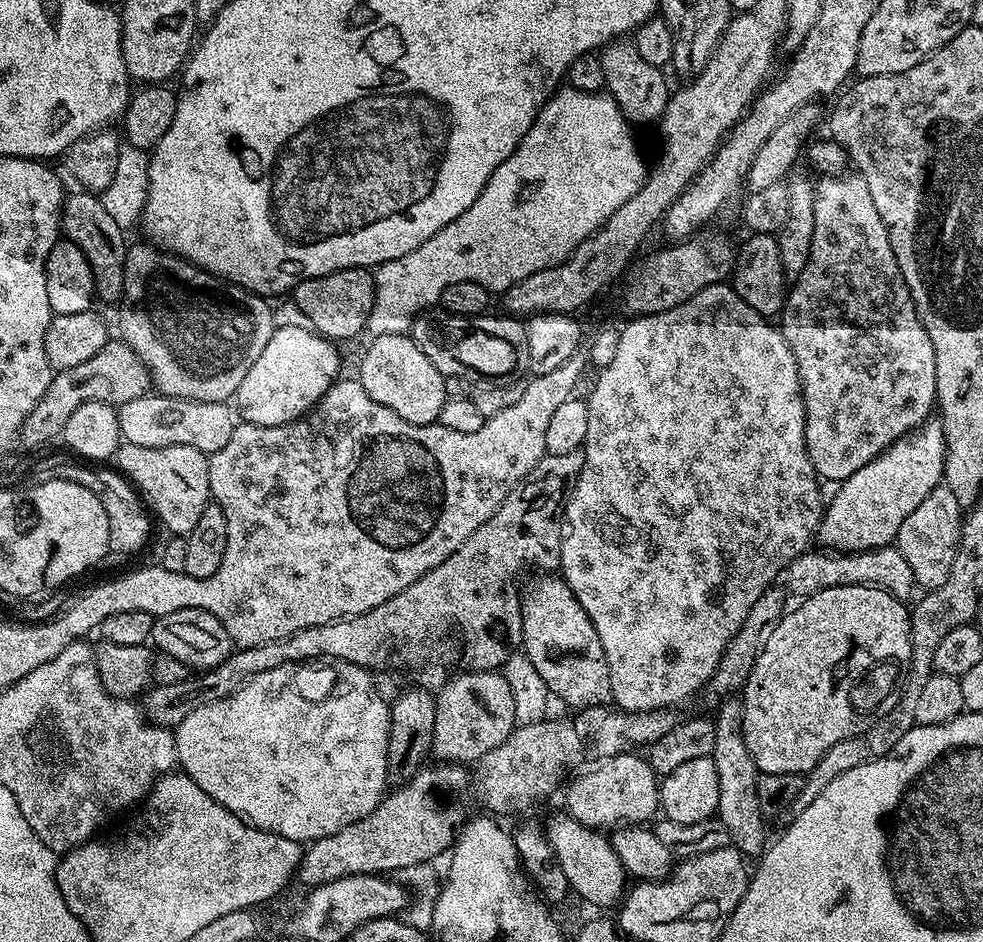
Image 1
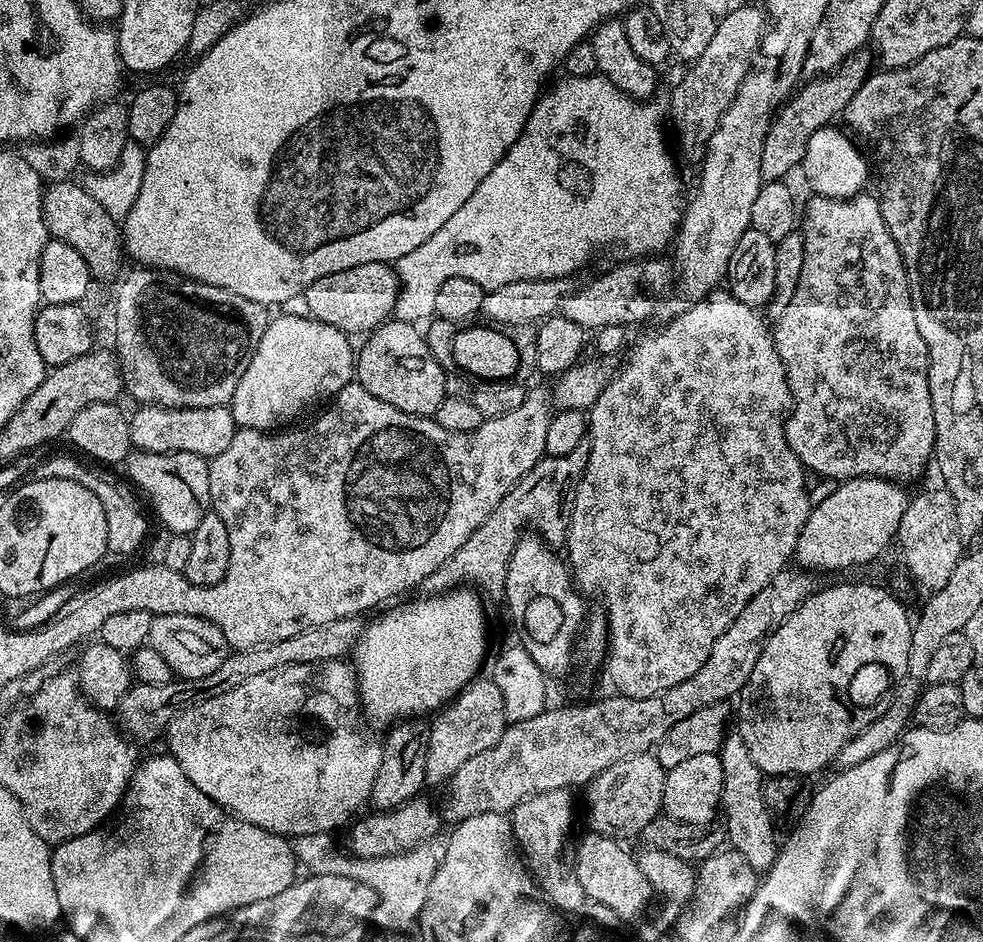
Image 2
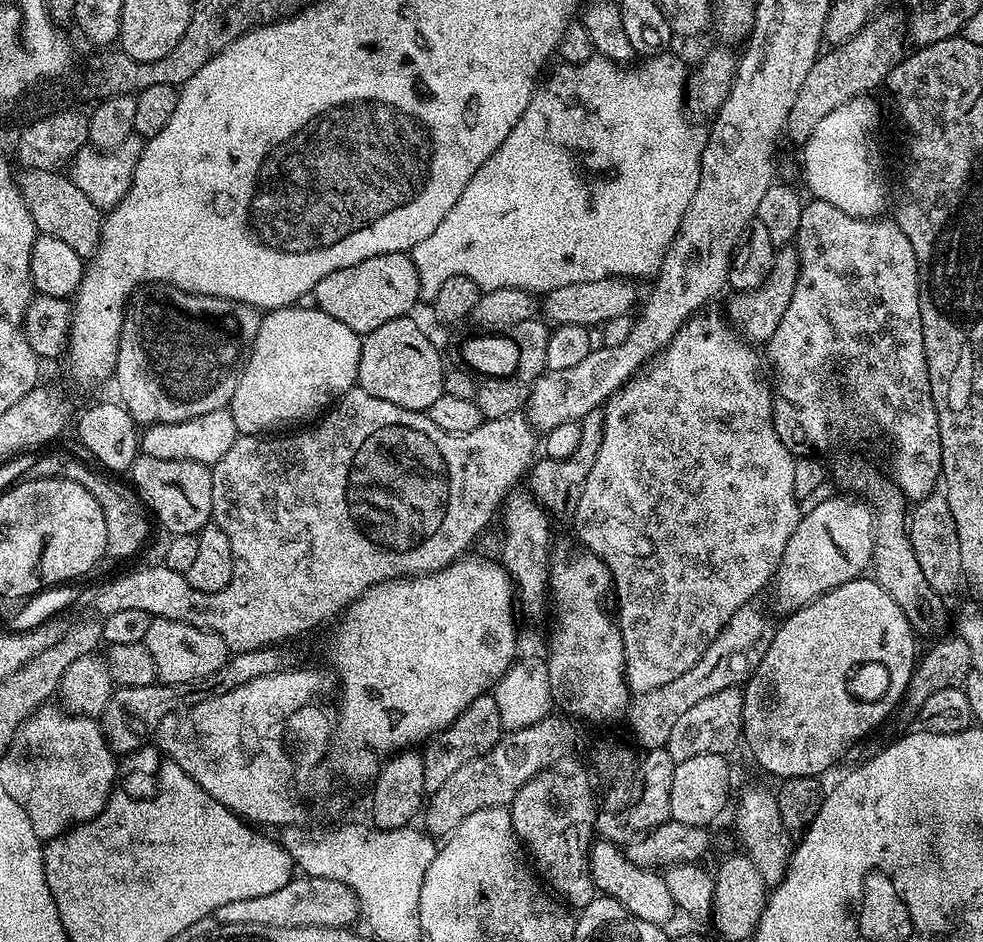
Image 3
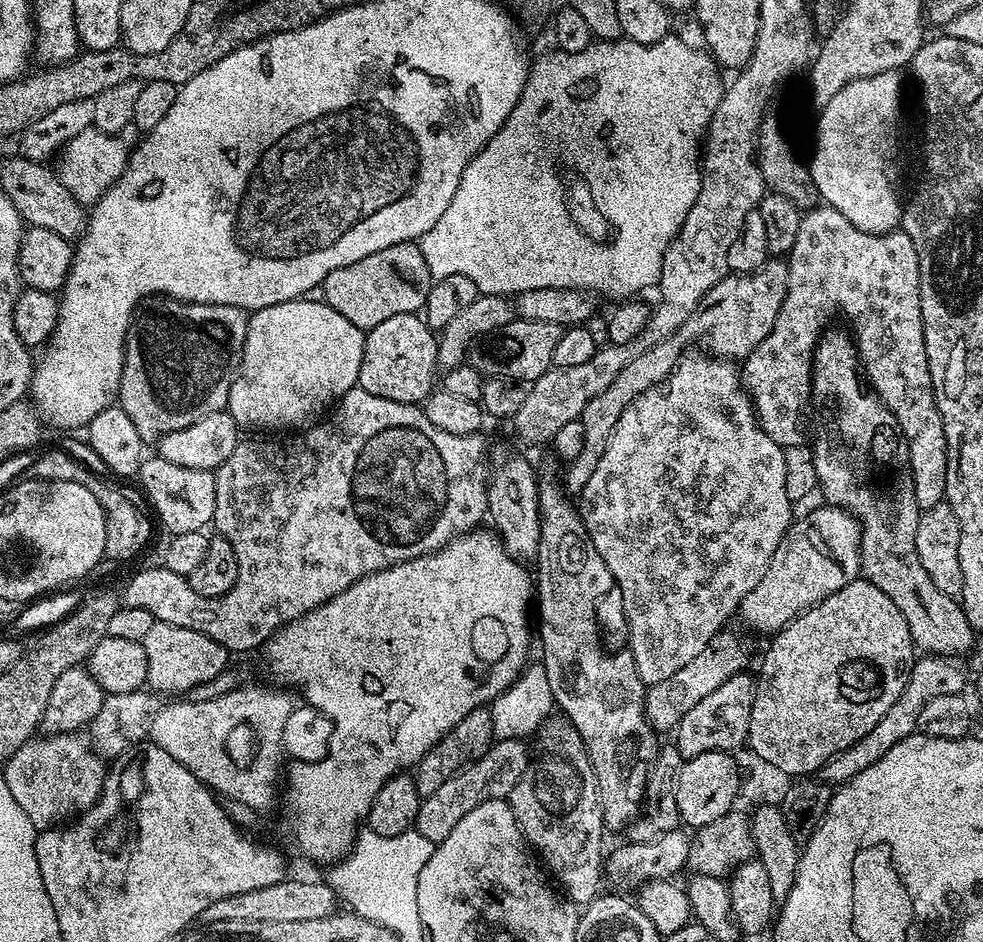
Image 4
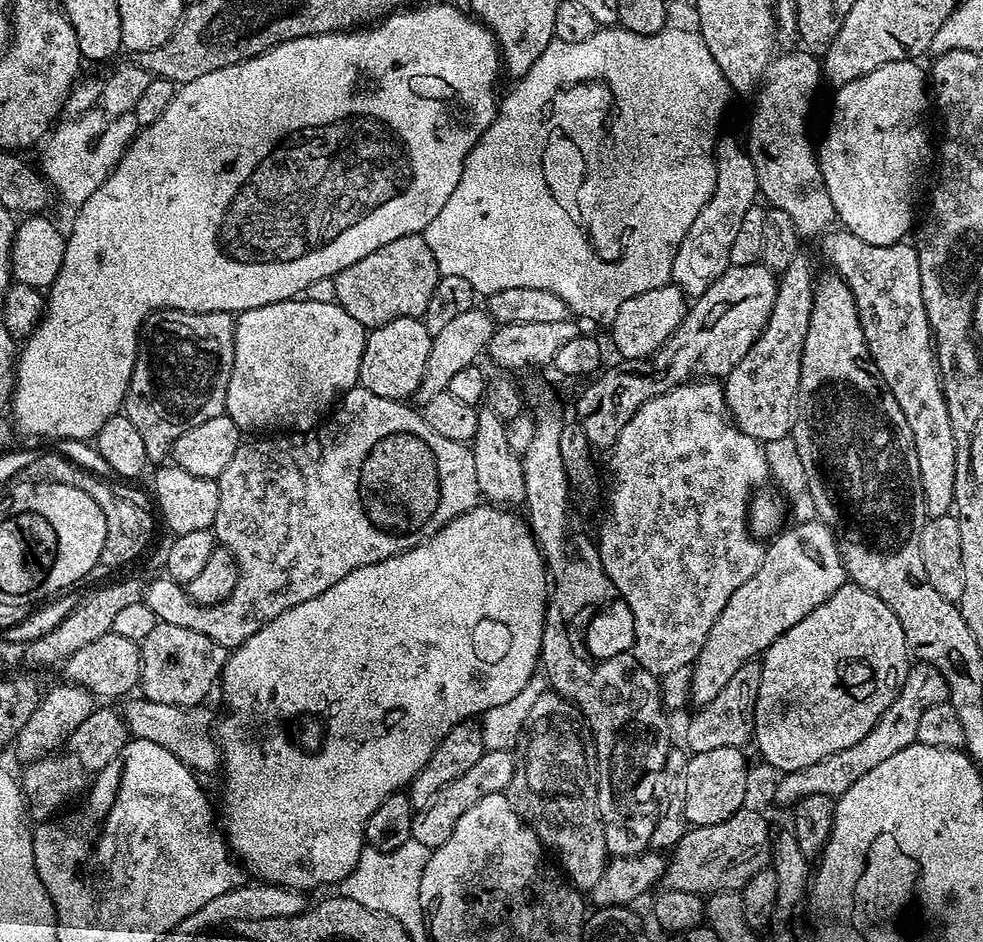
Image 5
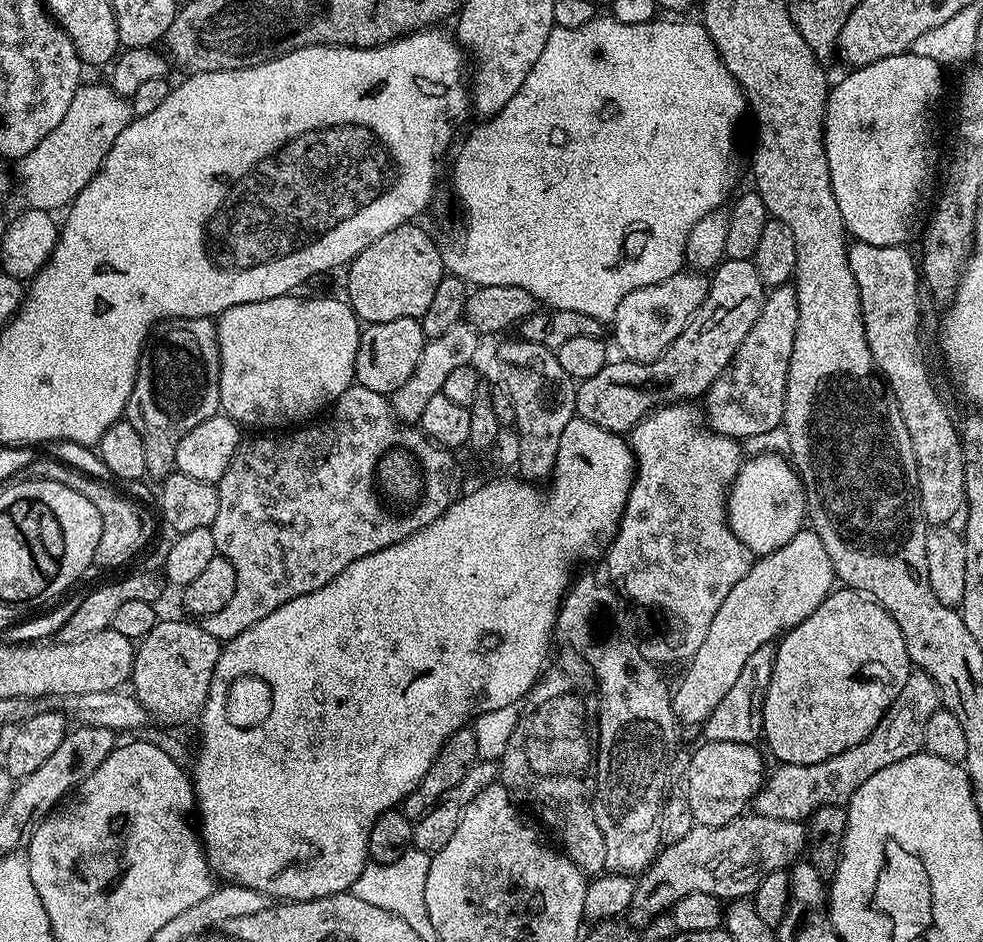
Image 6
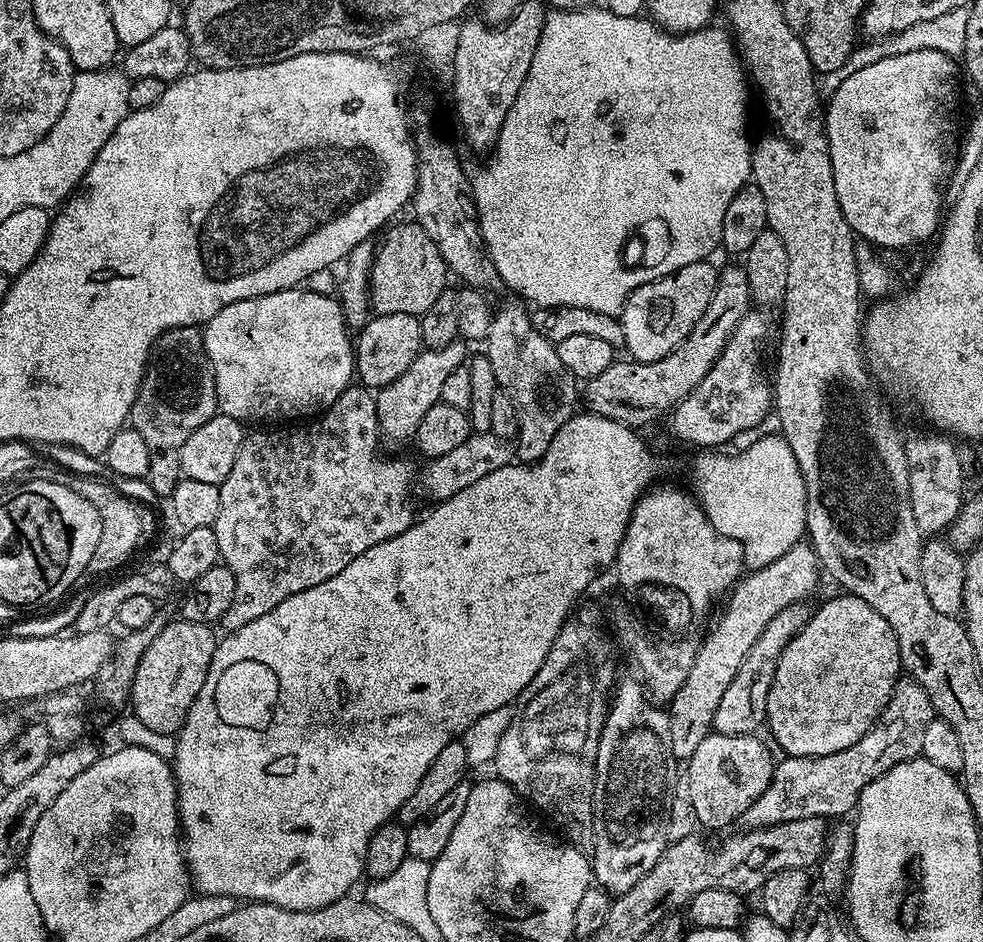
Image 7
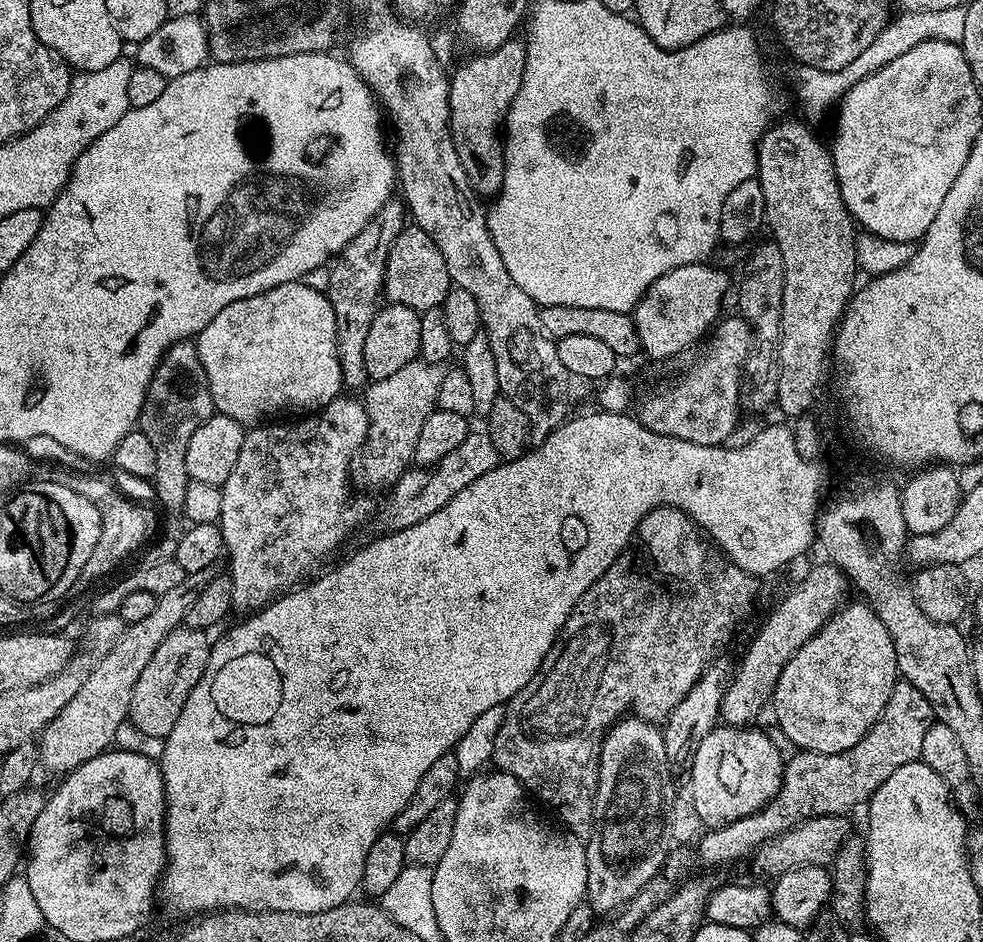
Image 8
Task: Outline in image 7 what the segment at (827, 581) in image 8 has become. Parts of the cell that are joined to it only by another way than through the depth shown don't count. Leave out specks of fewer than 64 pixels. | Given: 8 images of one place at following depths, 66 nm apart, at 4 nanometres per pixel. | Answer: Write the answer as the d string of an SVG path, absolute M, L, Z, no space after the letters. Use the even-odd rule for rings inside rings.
M801 602L786 606L786 610L770 618L766 630L762 630L758 642L750 646L750 654L742 658L742 666L738 666L738 674L734 674L734 682L730 682L726 694L722 694L722 702L718 702L718 710L714 710L715 731L735 736L751 736L759 733L766 724L766 702L770 698L770 686L774 682L774 670L778 666L778 658L782 650L806 626L810 615L807 603Z

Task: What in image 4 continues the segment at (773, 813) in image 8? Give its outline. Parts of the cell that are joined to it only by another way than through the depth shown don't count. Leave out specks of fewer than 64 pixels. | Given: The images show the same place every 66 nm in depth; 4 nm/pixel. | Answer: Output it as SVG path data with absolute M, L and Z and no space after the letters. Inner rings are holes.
M924 654L913 659L908 684L902 690L898 702L894 702L894 706L886 710L882 722L878 722L878 726L874 726L874 730L870 730L866 738L858 738L854 746L850 746L845 752L839 752L834 758L827 760L818 773L819 779L832 786L846 784L858 774L862 774L866 766L874 766L874 762L878 762L878 758L882 758L886 750L891 750L894 746L898 746L898 742L913 735L918 729L918 714L922 714L922 706L926 706L930 698L938 698L938 694L961 694L964 672L956 664L959 663L955 659L931 654Z

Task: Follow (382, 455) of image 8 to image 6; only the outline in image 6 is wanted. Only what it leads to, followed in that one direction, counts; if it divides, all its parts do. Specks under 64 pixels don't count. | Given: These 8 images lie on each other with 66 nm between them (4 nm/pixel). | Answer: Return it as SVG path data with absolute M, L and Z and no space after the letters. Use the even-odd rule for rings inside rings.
M461 322L450 326L446 334L438 338L428 340L422 350L422 358L418 358L418 366L398 390L391 393L390 403L396 419L403 420L406 424L415 425L422 418L422 413L426 411L426 405L430 403L430 398L441 395L446 386L446 378L458 366L466 366L475 361L476 351L480 348L481 333L477 332L471 324Z

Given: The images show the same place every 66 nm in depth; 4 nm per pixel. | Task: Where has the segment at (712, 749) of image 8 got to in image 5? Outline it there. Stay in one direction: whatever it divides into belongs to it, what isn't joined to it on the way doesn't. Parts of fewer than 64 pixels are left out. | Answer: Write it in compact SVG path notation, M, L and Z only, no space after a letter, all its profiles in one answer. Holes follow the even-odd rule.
M723 748L722 750L706 750L689 755L688 765L684 768L684 819L689 825L717 824L729 820L735 812L745 807L744 799L748 796L748 764L744 761L740 748Z

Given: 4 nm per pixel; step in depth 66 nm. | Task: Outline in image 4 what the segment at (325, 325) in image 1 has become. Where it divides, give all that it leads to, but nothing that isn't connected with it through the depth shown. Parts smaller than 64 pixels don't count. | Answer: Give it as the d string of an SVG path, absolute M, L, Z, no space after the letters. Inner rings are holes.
M405 242L366 254L366 258L361 258L359 262L350 262L350 266L330 270L322 285L322 299L338 310L342 318L367 330L378 326L378 322L386 322L386 318L394 318L394 314L419 313L433 283L419 243Z

